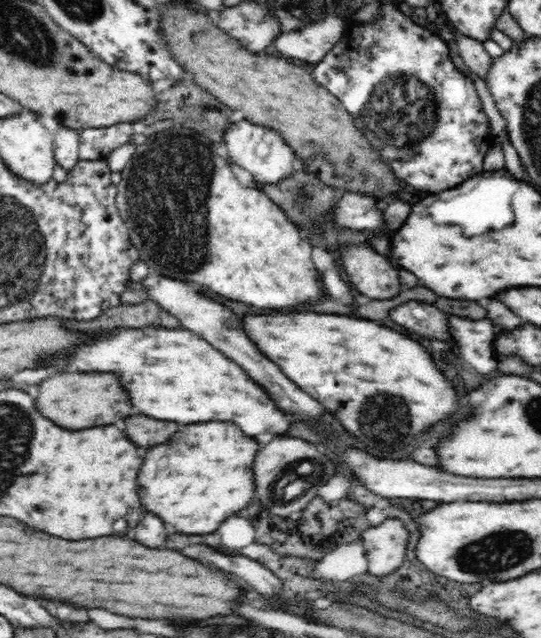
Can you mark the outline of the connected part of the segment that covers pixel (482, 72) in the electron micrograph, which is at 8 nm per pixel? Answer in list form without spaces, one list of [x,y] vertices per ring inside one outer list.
[[[454,32],[453,39],[455,40],[463,63],[476,76],[486,81],[486,78],[488,78],[488,70],[490,70],[490,66],[492,66],[493,58],[490,57],[486,49],[484,49],[484,45],[482,45],[483,42],[458,32]]]

